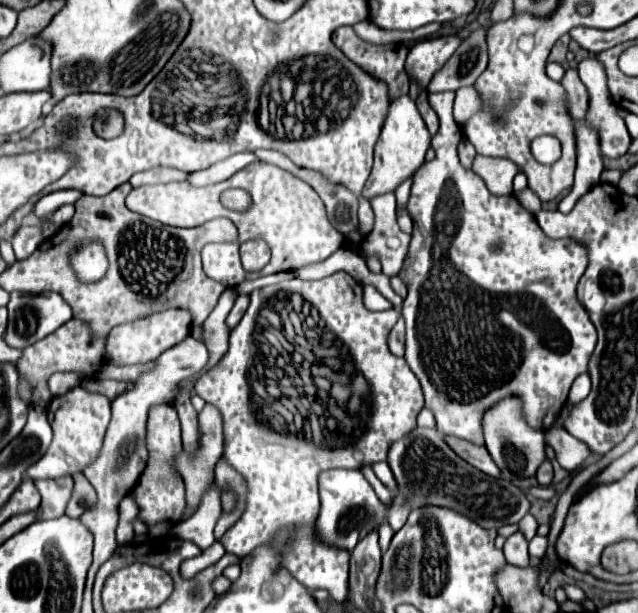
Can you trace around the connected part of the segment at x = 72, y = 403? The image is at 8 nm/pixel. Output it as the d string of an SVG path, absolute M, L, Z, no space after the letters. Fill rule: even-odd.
M80 385L68 390L62 396L52 398L48 408L48 420L54 430L54 442L60 442L62 446L52 444L46 456L26 470L26 476L28 478L62 478L62 476L72 476L76 472L82 472L86 466L90 466L98 458L110 419L111 401L99 393L88 392Z

